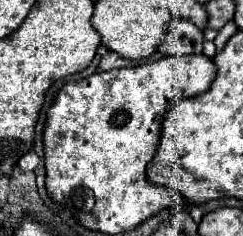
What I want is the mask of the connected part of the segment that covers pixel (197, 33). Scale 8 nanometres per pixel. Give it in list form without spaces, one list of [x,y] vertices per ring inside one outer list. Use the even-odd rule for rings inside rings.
[[[178,19],[164,41],[160,43],[158,51],[162,55],[190,55],[190,53],[202,53],[202,41],[204,35],[200,29],[196,29],[194,23],[186,19]]]

